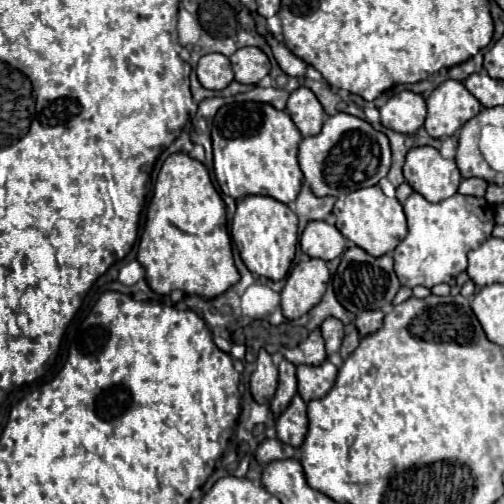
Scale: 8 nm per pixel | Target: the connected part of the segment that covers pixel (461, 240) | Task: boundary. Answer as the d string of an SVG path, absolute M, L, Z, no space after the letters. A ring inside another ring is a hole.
M412 192L404 202L408 218L408 236L394 250L394 272L402 286L432 288L450 282L466 270L466 254L478 248L494 228L494 208L476 196L454 194L442 202L428 202L418 192Z

